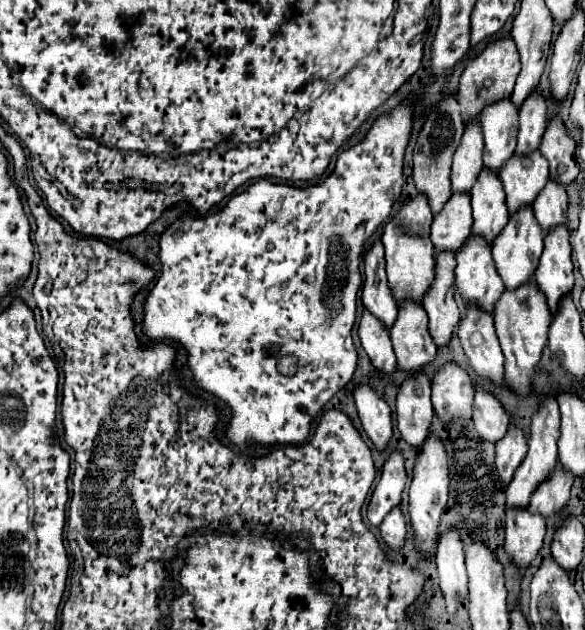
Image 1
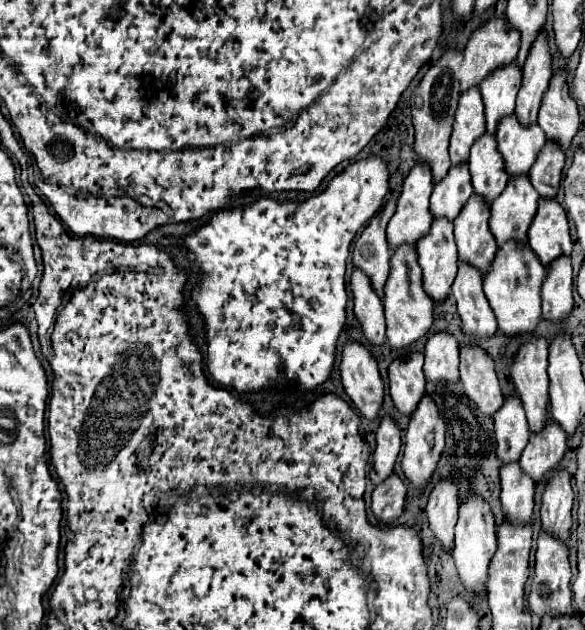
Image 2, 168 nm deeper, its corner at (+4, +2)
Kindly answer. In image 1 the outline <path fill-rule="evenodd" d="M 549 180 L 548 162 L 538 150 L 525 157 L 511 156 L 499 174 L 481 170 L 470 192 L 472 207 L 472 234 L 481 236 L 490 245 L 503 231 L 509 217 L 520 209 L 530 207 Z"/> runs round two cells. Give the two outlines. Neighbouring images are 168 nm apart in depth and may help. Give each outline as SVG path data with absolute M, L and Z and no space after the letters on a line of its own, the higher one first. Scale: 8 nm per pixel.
M538 150L525 157L511 156L499 172L509 216L530 207L549 180L548 162Z
M483 168L470 192L472 234L481 236L490 245L509 221L505 198L499 175Z

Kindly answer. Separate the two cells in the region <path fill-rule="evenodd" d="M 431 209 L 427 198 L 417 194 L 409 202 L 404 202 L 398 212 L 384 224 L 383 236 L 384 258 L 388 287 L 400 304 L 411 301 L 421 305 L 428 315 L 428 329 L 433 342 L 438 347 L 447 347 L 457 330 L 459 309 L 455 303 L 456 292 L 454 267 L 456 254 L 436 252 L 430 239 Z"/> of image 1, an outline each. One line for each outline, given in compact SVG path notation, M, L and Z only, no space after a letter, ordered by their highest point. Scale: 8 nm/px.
M417 194L409 202L404 202L398 212L384 224L381 241L384 245L388 287L398 304L411 301L422 306L423 299L433 285L436 249L430 239L430 225L431 209L423 194Z
M436 252L435 279L427 296L423 299L423 309L428 315L428 329L433 342L438 347L447 347L457 330L459 309L455 303L456 292L454 267L456 254Z

